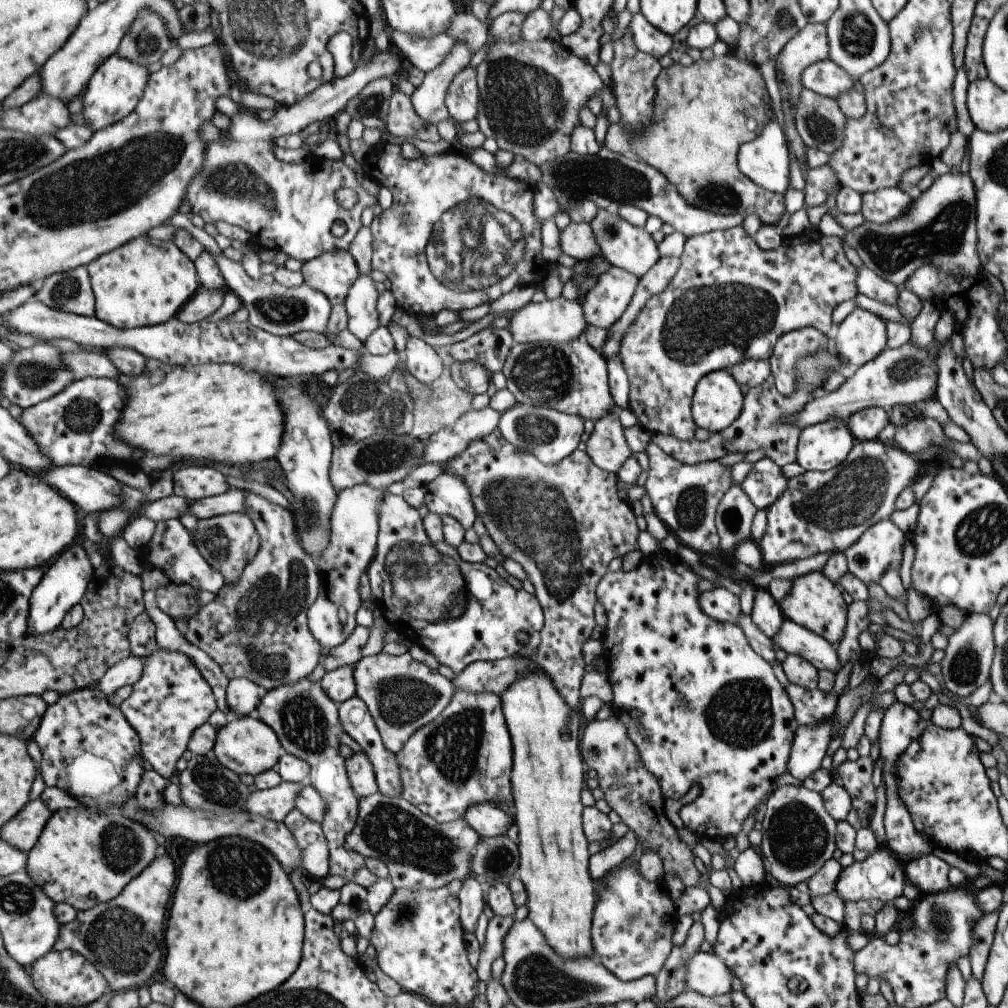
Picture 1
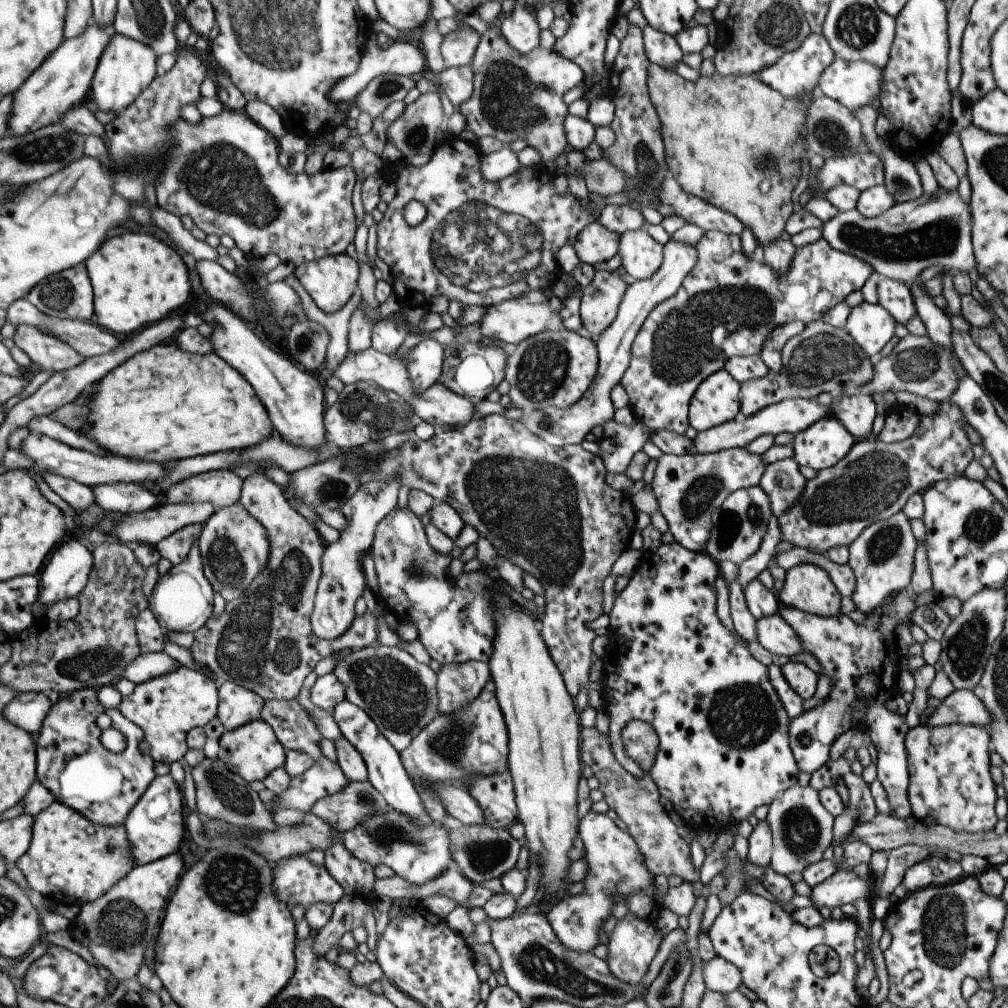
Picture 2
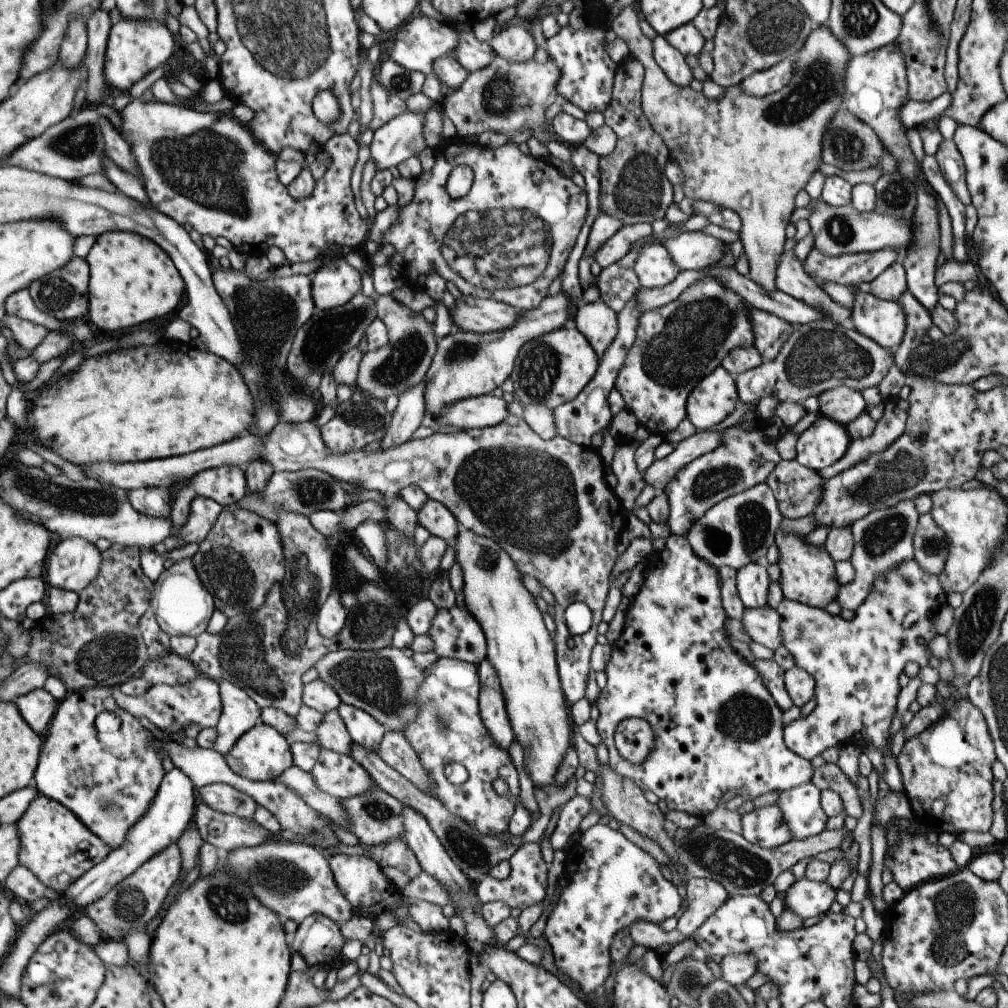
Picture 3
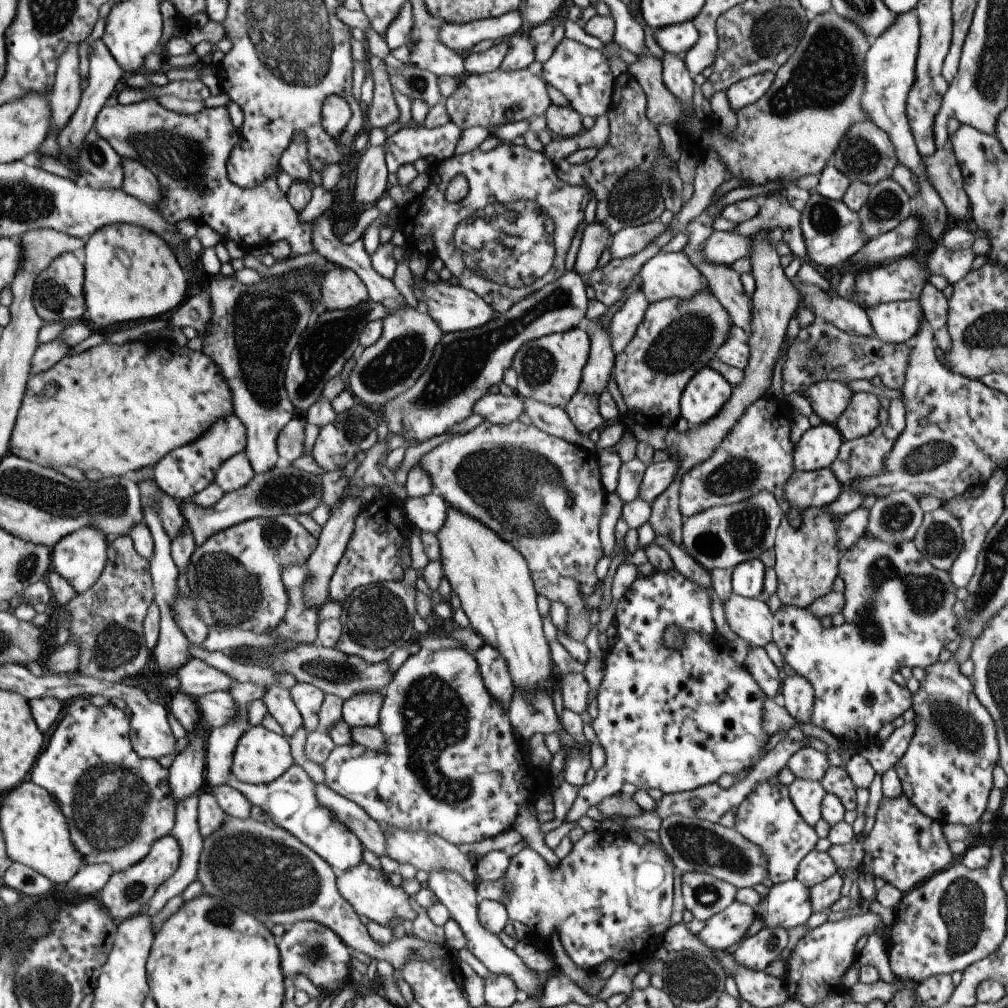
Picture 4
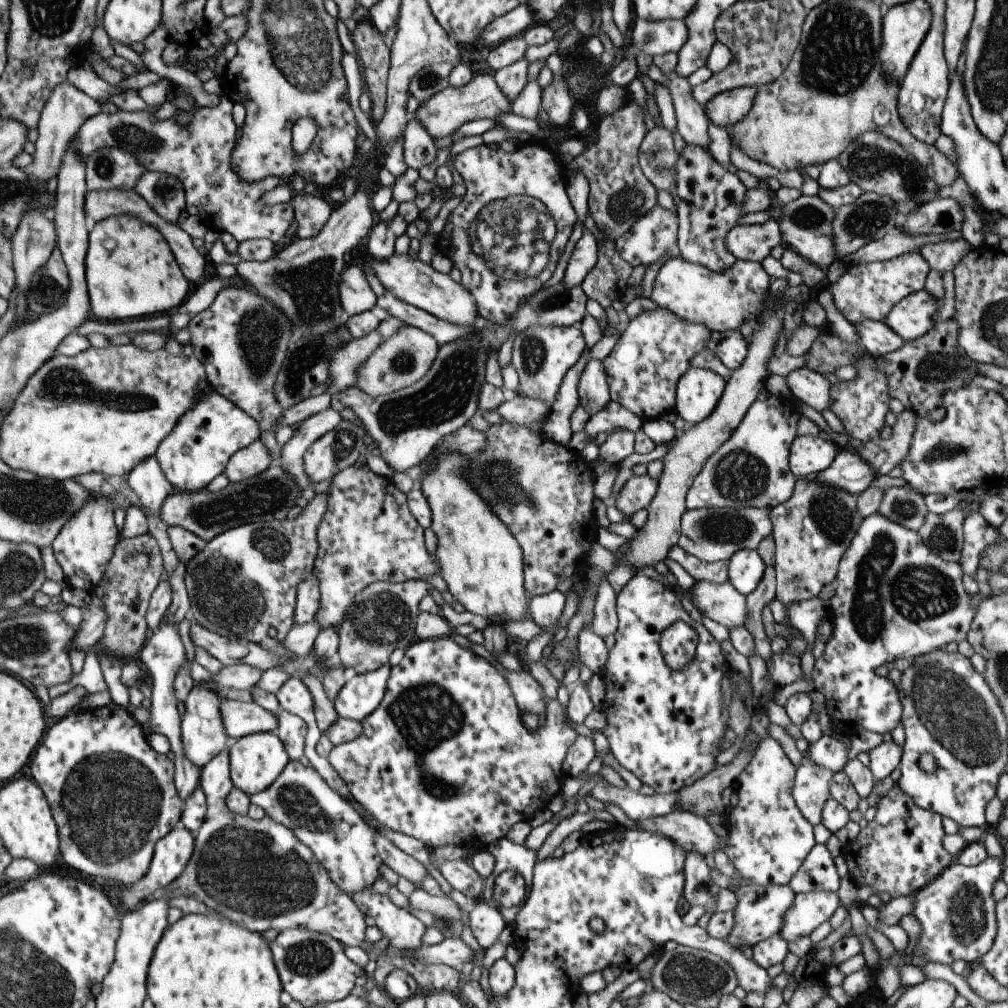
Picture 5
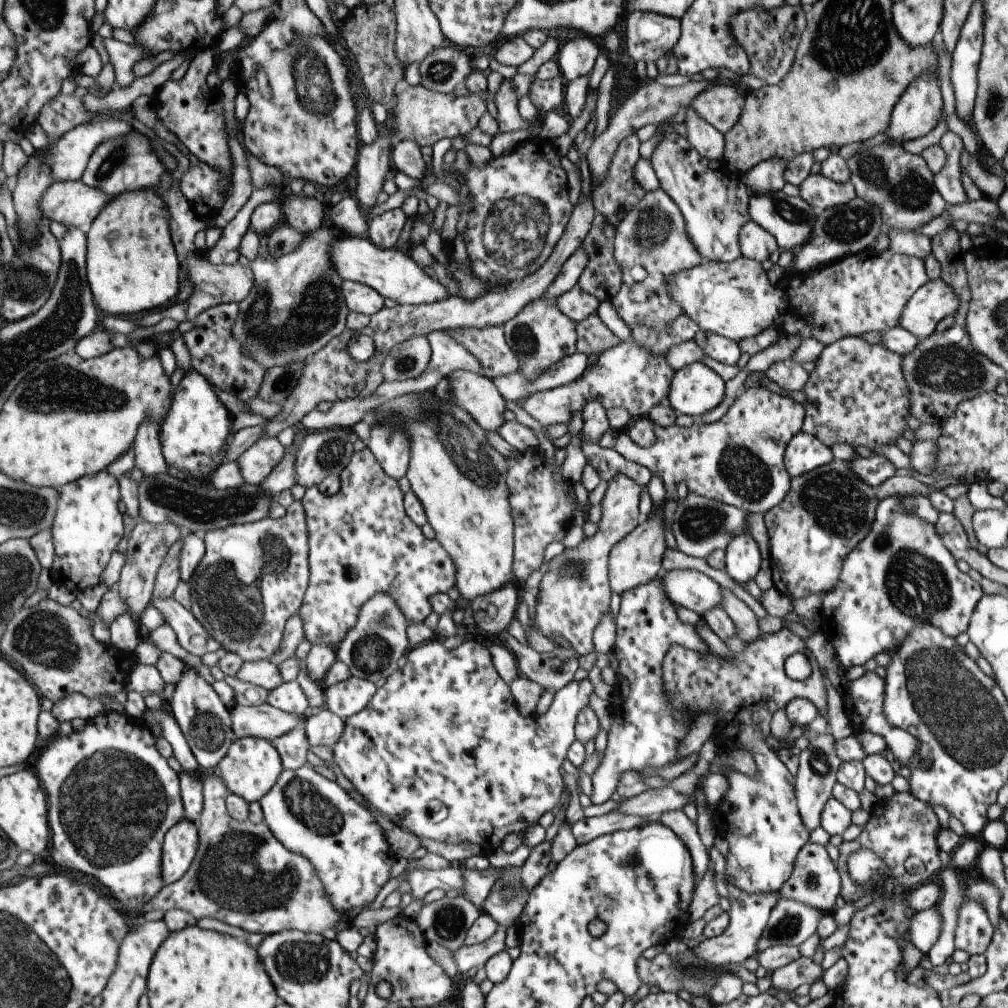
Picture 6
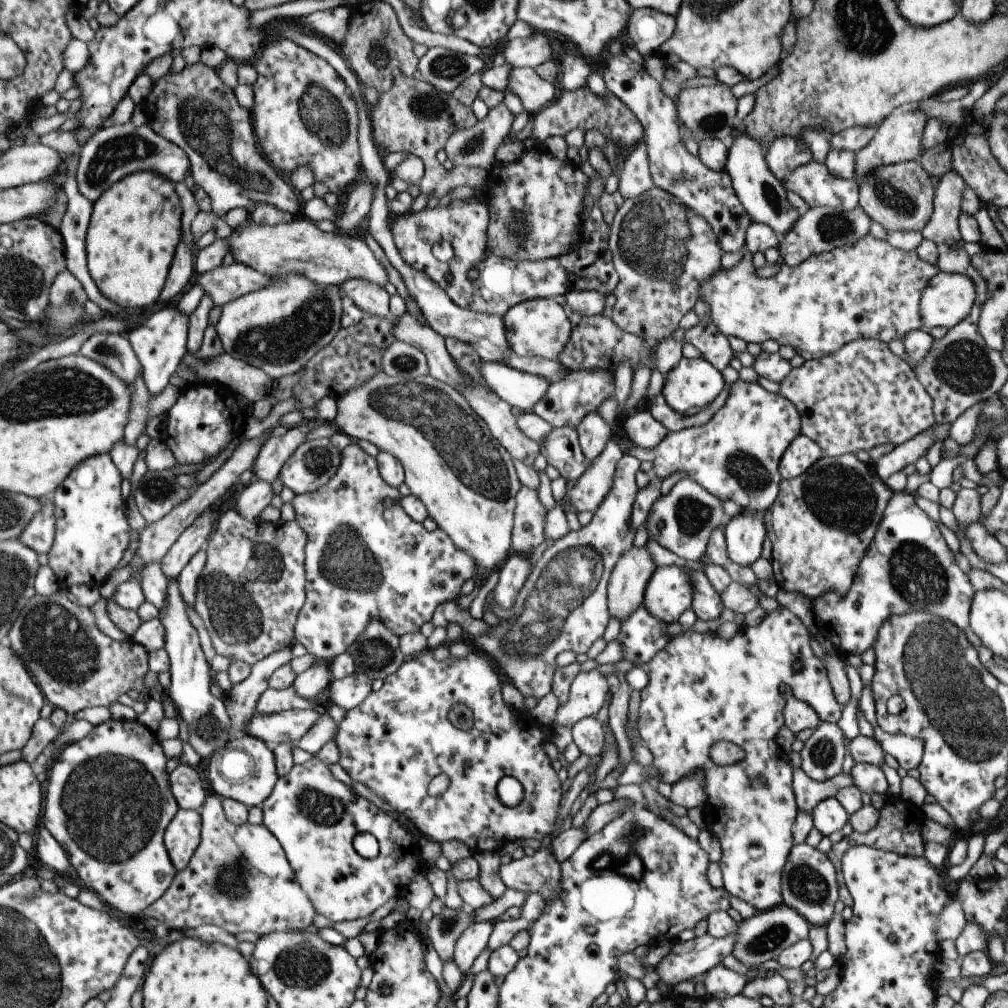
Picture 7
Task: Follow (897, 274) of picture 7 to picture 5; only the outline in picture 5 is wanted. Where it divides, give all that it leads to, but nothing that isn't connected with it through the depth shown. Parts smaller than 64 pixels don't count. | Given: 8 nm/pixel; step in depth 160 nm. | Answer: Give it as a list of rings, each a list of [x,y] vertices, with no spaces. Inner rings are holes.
[[[908,252],[889,260],[863,264],[845,264],[843,273],[832,283],[820,283],[822,289],[830,292],[832,303],[843,318],[852,325],[864,320],[884,321],[894,304],[902,298],[924,288],[928,262],[917,252]],[[680,256],[669,257],[658,269],[648,298],[655,302],[657,307],[667,309],[680,319],[704,326],[710,333],[737,331],[743,322],[753,324],[760,316],[764,303],[769,298],[768,284],[770,282],[771,278],[758,262],[736,259],[729,268],[726,268],[726,271],[715,272],[702,264],[690,263]]]

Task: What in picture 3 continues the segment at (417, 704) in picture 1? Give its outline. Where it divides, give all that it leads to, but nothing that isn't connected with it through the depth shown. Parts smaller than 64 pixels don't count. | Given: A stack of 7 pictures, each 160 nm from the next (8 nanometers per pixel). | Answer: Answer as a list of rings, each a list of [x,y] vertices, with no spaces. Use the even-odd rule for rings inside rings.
[[[392,645],[376,651],[353,651],[351,649],[336,650],[322,656],[313,664],[318,679],[329,684],[338,694],[340,702],[368,712],[379,721],[386,730],[402,734],[403,725],[414,717],[414,696],[419,683],[422,683],[423,669],[413,664],[410,653],[396,649]]]

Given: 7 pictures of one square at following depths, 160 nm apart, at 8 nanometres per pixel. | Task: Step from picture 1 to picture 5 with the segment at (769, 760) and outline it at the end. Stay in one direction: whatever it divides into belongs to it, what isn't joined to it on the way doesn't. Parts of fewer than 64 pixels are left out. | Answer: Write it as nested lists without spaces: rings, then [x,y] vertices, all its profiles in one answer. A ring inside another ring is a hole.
[[[637,572],[616,594],[616,617],[618,620],[613,634],[614,644],[608,652],[602,672],[605,700],[599,712],[606,716],[603,734],[609,750],[617,762],[627,769],[641,784],[651,786],[659,794],[676,793],[680,788],[699,780],[714,768],[714,758],[719,753],[717,746],[723,736],[726,723],[721,722],[721,692],[719,680],[727,676],[728,664],[721,656],[719,644],[701,625],[693,621],[683,610],[679,598],[673,590],[666,588],[660,581]],[[675,621],[688,624],[697,635],[693,658],[680,671],[672,671],[662,659],[658,640],[662,630]],[[826,732],[821,735],[821,738],[811,743],[808,759],[817,766],[836,773],[841,771],[843,765],[848,761],[847,749],[841,740]]]

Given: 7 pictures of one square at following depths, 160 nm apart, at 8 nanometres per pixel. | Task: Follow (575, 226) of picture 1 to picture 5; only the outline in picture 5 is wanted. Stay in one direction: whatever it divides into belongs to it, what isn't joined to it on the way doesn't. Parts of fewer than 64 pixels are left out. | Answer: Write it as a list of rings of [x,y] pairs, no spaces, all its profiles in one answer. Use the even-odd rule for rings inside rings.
[[[655,204],[627,232],[614,240],[614,249],[627,264],[630,264],[631,268],[639,266],[639,264],[646,268],[649,264],[657,262],[659,258],[663,258],[663,256],[679,256],[678,244],[676,243],[677,231],[678,220],[673,208]]]

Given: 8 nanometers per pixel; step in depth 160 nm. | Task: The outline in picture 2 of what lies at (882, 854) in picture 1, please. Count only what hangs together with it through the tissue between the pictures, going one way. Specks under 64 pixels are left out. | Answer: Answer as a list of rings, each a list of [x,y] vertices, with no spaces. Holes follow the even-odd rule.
[[[837,870],[819,884],[812,886],[809,900],[817,910],[821,906],[832,909],[841,904],[852,904],[855,899],[867,899],[870,879],[860,880],[851,870]]]

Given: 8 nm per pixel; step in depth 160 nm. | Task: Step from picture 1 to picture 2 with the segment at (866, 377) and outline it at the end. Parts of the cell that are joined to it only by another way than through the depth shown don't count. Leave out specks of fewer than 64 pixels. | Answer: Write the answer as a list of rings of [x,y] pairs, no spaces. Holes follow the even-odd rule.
[[[926,334],[923,336],[907,335],[900,338],[899,343],[888,356],[875,358],[872,365],[872,379],[859,391],[867,392],[871,396],[872,392],[903,390],[903,392],[909,392],[937,403],[950,397],[957,388],[958,379],[966,374],[954,351],[932,343]],[[785,399],[778,403],[767,405],[765,408],[754,412],[752,415],[731,419],[729,422],[708,428],[698,432],[693,439],[693,447],[690,454],[714,453],[733,447],[744,447],[757,436],[780,432],[796,432],[805,430],[811,423],[817,422],[821,417],[830,416],[830,404],[826,407],[819,404],[815,399]]]

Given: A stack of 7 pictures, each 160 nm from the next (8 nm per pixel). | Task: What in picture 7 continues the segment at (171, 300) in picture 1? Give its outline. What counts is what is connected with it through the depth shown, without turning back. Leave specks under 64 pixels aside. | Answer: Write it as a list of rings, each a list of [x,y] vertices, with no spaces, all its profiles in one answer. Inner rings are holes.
[[[153,171],[126,174],[92,202],[84,240],[86,267],[103,296],[117,306],[139,310],[158,300],[177,243],[181,240],[181,213],[173,183],[167,180],[167,177]]]

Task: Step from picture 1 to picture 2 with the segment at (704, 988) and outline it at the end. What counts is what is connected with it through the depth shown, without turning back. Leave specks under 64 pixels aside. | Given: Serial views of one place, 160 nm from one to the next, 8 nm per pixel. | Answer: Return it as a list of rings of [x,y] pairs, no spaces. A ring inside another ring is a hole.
[[[717,956],[702,962],[702,977],[707,990],[724,995],[733,992],[742,983],[739,969]]]

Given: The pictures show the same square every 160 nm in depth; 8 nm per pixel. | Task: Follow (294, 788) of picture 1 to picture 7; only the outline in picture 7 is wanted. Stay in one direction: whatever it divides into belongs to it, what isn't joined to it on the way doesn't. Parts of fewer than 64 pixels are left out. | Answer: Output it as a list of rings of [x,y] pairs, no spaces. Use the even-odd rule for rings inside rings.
[[[471,648],[471,651],[463,660],[454,661],[451,657],[441,661],[435,662],[432,657],[431,649],[425,649],[423,652],[415,655],[412,658],[408,658],[399,665],[399,668],[386,676],[382,680],[382,686],[377,691],[371,691],[363,702],[360,702],[357,706],[349,709],[343,719],[339,723],[336,737],[334,738],[337,750],[339,751],[338,764],[342,770],[355,782],[360,782],[363,786],[370,788],[375,794],[387,803],[395,808],[395,812],[403,814],[415,830],[427,839],[434,840],[439,844],[445,842],[445,840],[458,840],[463,842],[467,848],[472,852],[493,852],[499,850],[505,843],[513,842],[514,840],[541,840],[543,836],[550,836],[554,830],[556,824],[556,817],[558,816],[559,801],[561,798],[561,783],[557,777],[557,773],[550,764],[550,758],[545,755],[542,750],[542,745],[550,740],[550,728],[545,728],[542,725],[532,721],[529,716],[519,714],[507,707],[500,695],[501,688],[501,676],[498,672],[493,672],[489,667],[489,664],[483,658],[482,652],[477,649]],[[596,669],[579,671],[569,685],[566,703],[556,708],[554,722],[567,725],[585,717],[593,717],[605,704],[609,690],[613,689],[605,675]],[[455,703],[465,704],[468,706],[474,714],[474,723],[469,730],[459,730],[454,726],[451,726],[447,713],[449,708]],[[503,776],[513,776],[517,782],[520,782],[523,787],[522,802],[513,808],[507,808],[503,806],[496,793],[496,784],[503,778]],[[433,778],[443,778],[443,792],[435,792],[433,796],[429,796],[429,786],[431,786],[431,780]]]

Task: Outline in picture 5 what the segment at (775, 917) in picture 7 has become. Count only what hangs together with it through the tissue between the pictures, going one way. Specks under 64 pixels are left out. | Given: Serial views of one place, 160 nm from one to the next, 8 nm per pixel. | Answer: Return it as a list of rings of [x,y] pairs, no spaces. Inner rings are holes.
[[[827,891],[797,893],[787,910],[783,913],[783,922],[778,934],[785,943],[791,945],[801,938],[809,936],[813,928],[827,922],[837,906],[840,905],[837,894]]]

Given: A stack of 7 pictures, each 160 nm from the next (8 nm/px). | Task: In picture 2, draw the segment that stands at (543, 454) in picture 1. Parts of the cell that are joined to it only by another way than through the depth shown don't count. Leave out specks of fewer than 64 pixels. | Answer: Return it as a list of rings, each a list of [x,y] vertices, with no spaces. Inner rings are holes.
[[[670,235],[667,242],[662,245],[662,263],[655,274],[648,279],[631,280],[626,285],[615,318],[598,336],[595,343],[598,356],[597,370],[587,390],[567,408],[551,405],[542,409],[524,412],[524,416],[519,421],[524,424],[527,430],[535,433],[535,436],[551,446],[567,447],[579,445],[591,428],[603,426],[613,418],[615,408],[610,401],[610,390],[619,382],[627,368],[633,339],[651,309],[662,300],[673,296],[685,275],[695,266],[696,250],[694,246],[676,241]]]

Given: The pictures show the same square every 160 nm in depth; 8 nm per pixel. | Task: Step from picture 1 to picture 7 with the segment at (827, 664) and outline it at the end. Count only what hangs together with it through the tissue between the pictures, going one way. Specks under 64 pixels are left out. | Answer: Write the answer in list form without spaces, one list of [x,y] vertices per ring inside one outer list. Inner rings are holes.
[[[670,565],[655,567],[644,588],[642,605],[663,624],[675,623],[692,601],[686,570]]]

